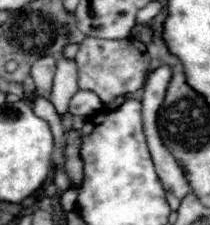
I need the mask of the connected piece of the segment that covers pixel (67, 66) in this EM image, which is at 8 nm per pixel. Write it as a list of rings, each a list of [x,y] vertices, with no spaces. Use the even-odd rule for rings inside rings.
[[[60,57],[56,77],[54,77],[54,87],[52,87],[52,93],[48,95],[48,99],[54,103],[58,113],[66,113],[68,111],[68,101],[76,91],[78,91],[76,63],[72,59]]]

